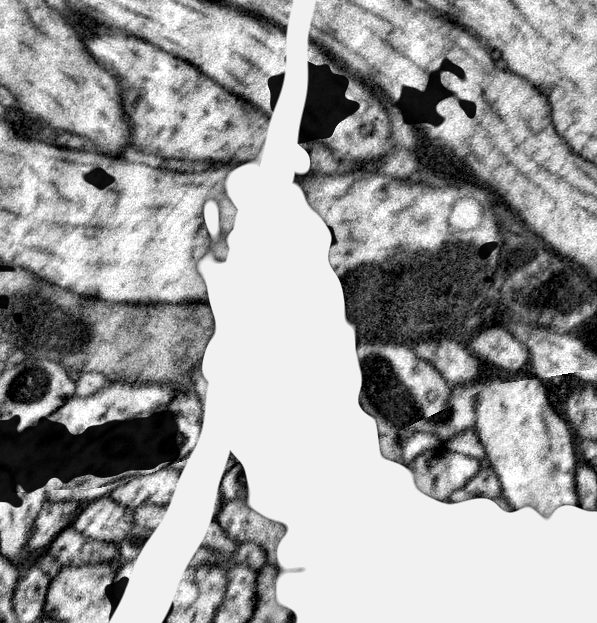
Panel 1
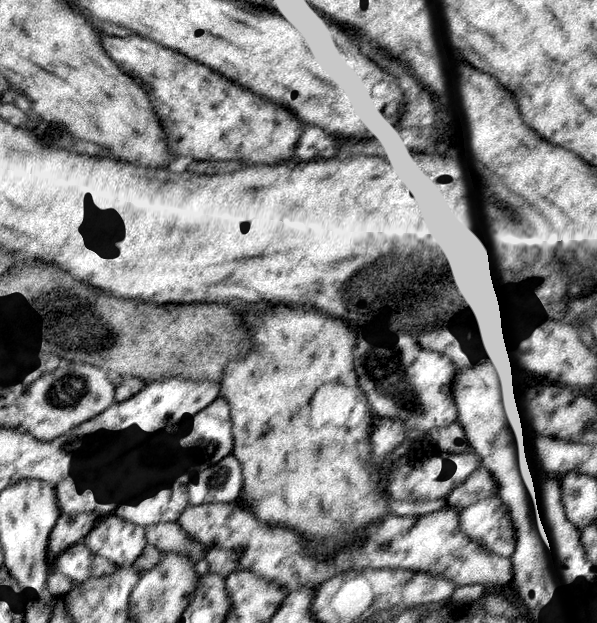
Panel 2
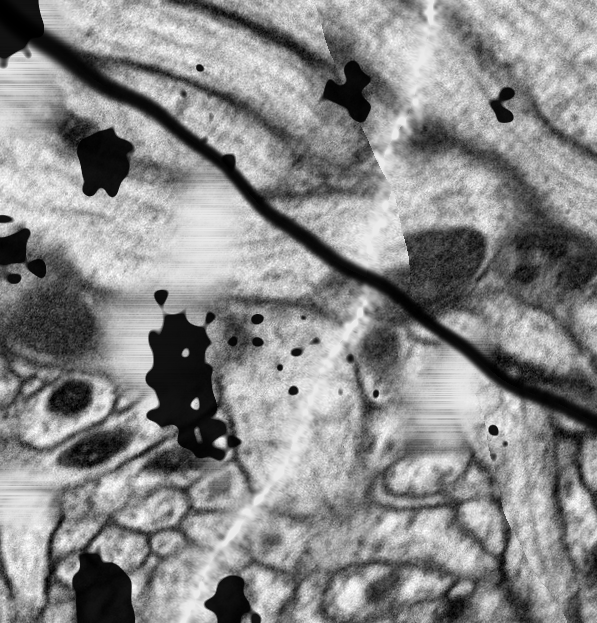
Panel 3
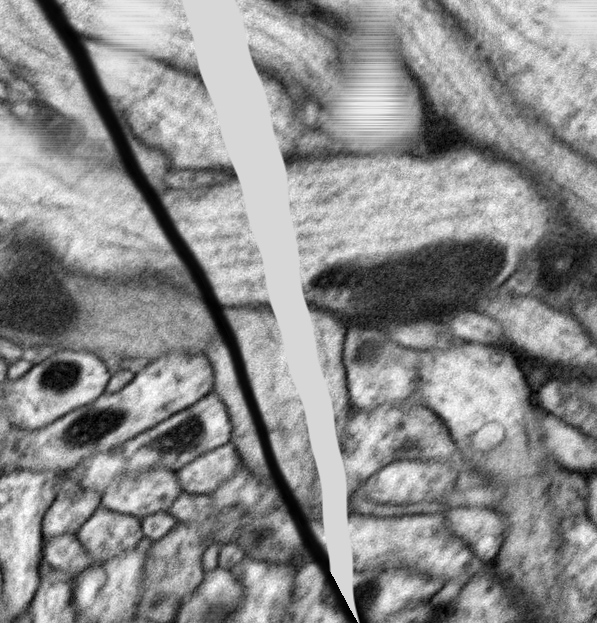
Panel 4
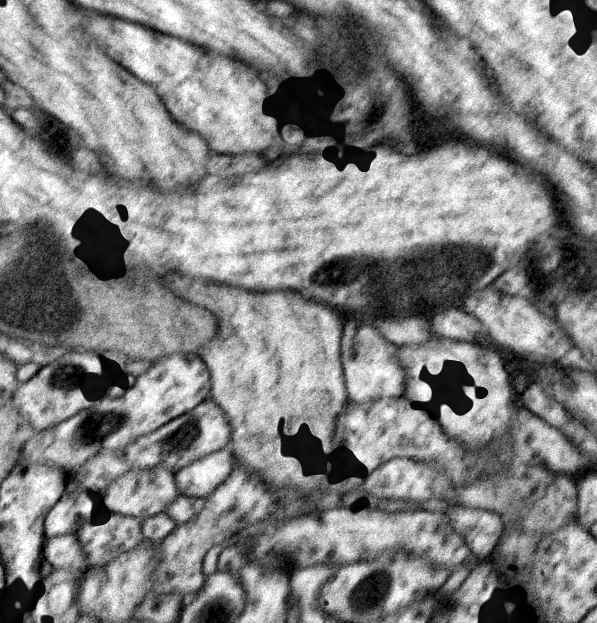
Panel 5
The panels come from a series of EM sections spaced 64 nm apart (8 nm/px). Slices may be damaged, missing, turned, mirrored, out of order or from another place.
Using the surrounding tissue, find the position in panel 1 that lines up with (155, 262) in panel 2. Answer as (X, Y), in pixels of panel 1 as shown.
(115, 257)

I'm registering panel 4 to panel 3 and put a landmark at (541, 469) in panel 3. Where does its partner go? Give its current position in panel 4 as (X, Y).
(546, 502)

